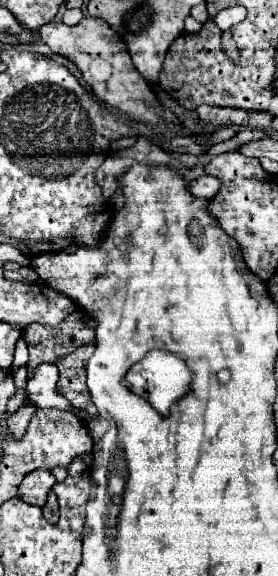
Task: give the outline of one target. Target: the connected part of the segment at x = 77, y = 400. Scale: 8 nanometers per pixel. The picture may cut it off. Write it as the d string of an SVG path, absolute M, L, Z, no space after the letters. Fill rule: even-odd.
M81 346L77 352L67 354L65 358L57 358L55 366L59 368L59 382L57 390L63 394L75 408L87 410L93 418L97 416L97 408L91 402L91 394L85 384L85 366L91 358L95 346Z

